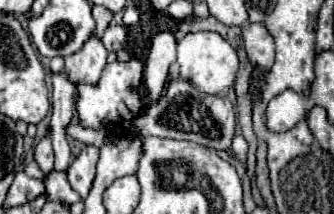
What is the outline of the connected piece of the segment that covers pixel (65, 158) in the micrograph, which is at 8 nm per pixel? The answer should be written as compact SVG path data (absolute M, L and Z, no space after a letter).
M52 72L52 132L50 140L56 154L54 168L66 172L72 160L70 146L66 140L66 126L74 114L74 84L66 72Z

